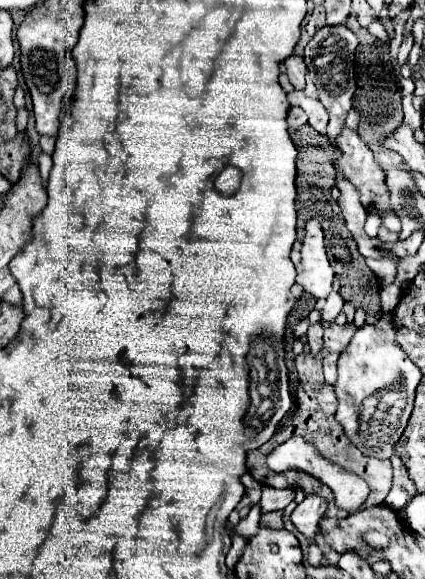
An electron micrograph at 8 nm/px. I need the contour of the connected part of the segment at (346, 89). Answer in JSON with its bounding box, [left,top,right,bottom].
[304,24,358,160]

